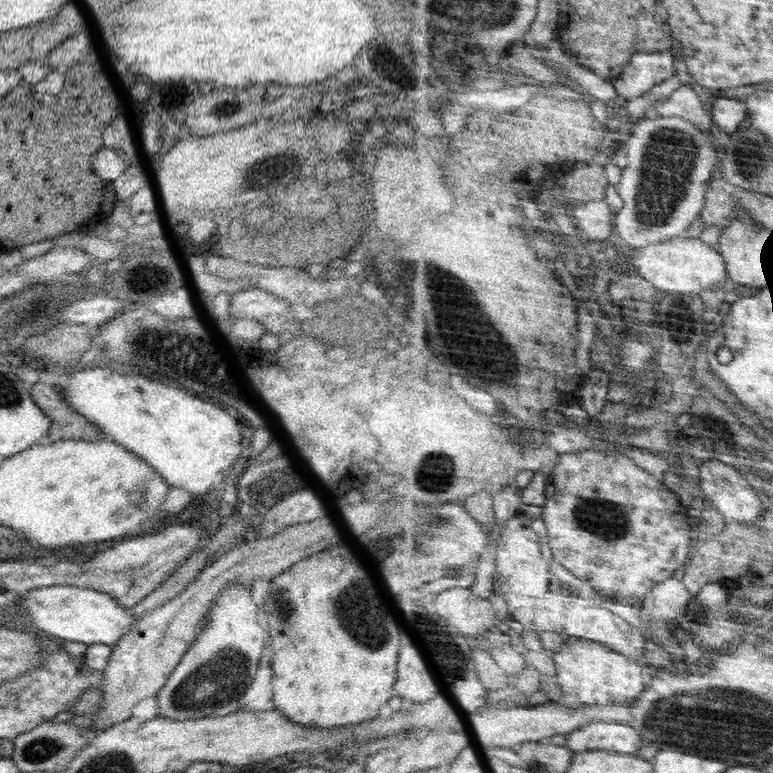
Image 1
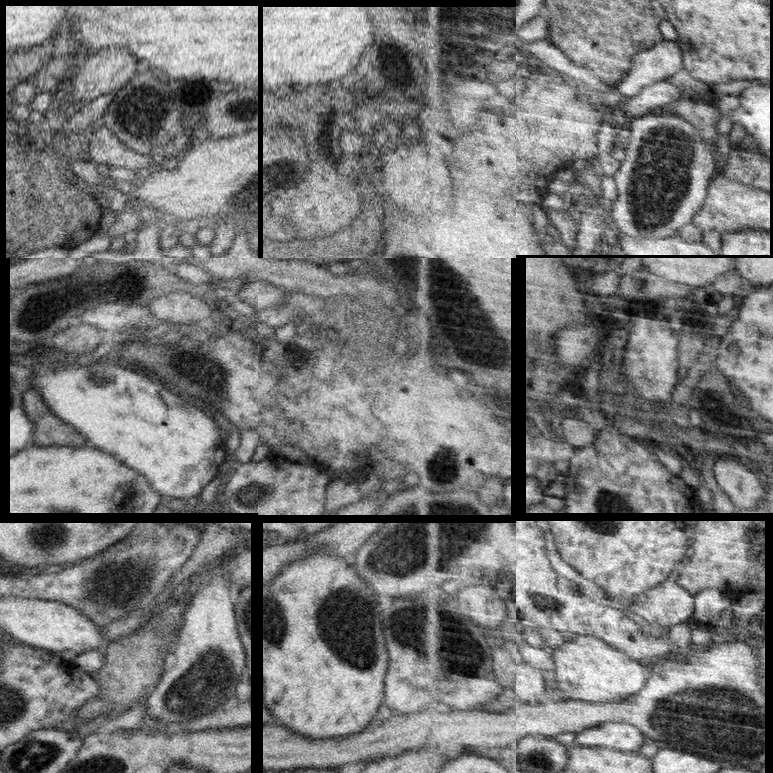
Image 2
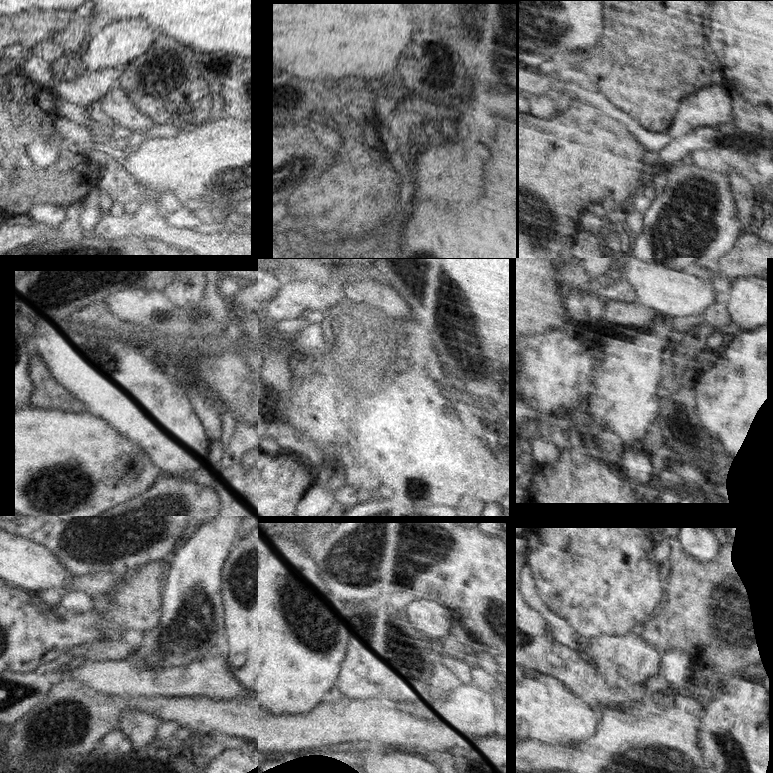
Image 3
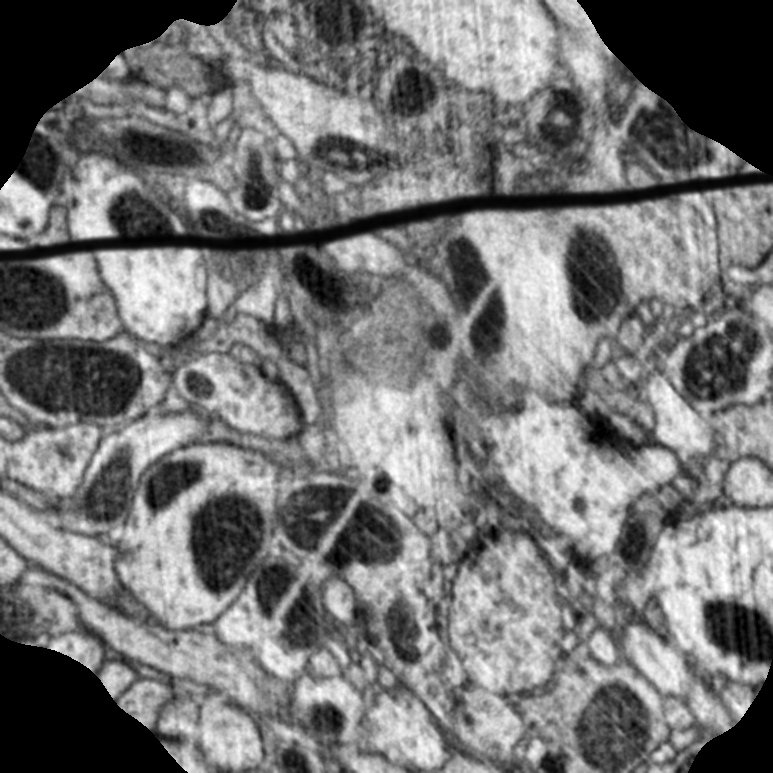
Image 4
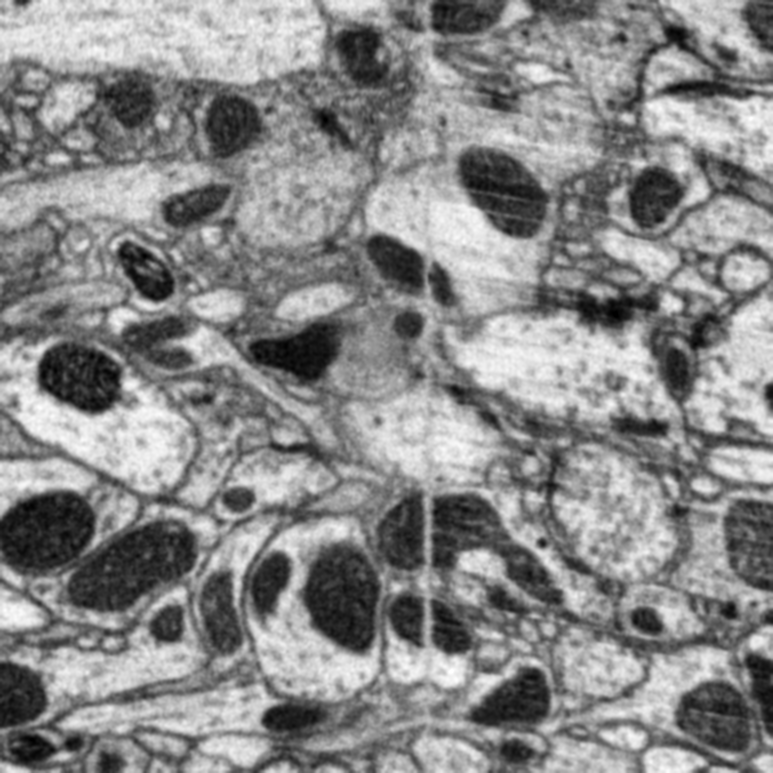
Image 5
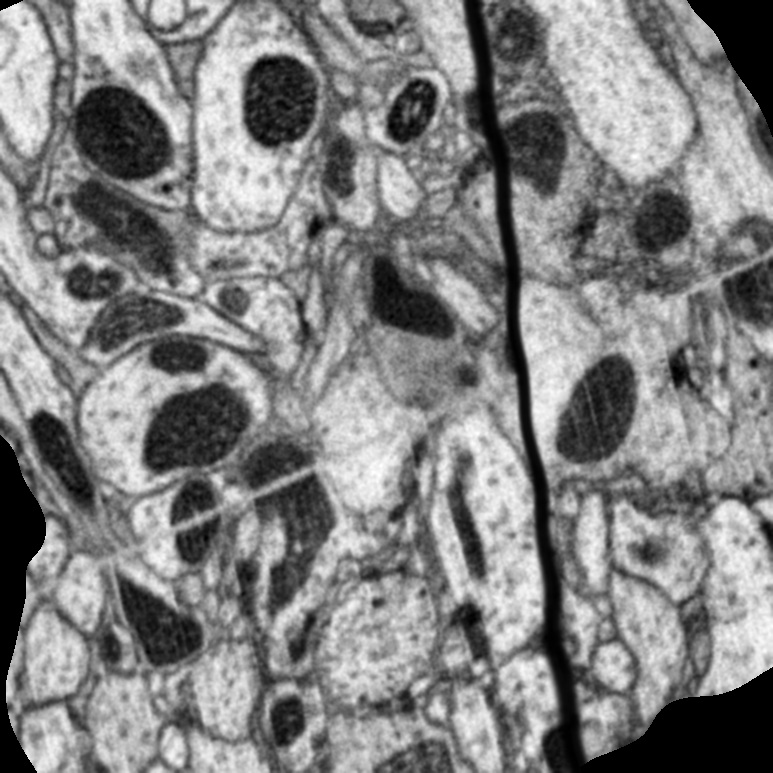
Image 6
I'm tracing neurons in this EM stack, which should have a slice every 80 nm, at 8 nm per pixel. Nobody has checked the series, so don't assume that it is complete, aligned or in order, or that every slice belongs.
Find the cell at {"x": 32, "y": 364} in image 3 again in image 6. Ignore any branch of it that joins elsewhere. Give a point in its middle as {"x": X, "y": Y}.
{"x": 182, "y": 57}

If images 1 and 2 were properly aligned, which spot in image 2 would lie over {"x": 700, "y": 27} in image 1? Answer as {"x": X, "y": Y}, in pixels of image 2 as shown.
{"x": 699, "y": 23}

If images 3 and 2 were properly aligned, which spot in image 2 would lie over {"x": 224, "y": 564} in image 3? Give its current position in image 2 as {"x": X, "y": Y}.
{"x": 235, "y": 602}

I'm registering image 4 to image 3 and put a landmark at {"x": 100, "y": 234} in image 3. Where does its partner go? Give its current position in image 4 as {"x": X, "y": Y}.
{"x": 215, "y": 142}

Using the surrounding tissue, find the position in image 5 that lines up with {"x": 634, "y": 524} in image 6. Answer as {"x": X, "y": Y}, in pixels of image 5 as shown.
{"x": 618, "y": 202}

